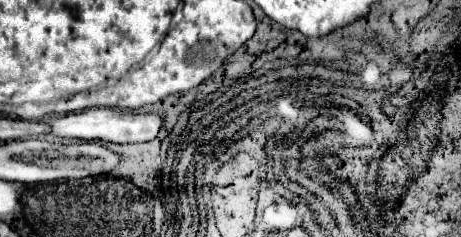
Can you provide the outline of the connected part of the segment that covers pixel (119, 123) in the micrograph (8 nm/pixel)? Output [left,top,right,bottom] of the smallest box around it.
[46,108,162,144]

